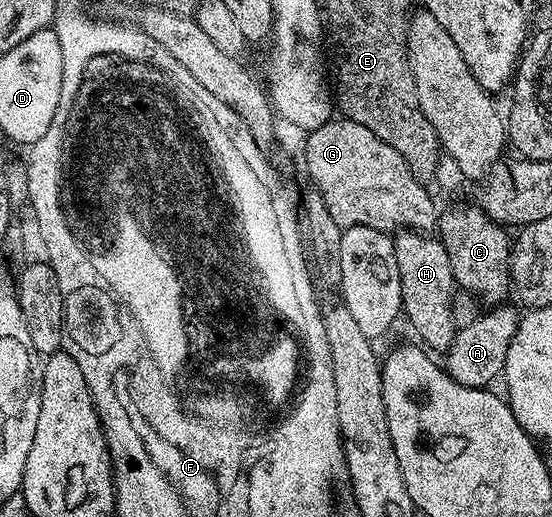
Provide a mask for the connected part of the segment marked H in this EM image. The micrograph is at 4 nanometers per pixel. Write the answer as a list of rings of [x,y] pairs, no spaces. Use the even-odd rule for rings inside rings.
[[[401,229],[393,235],[393,240],[396,268],[400,272],[402,314],[410,321],[411,328],[422,337],[420,342],[423,347],[445,352],[452,344],[456,329],[452,320],[456,283],[448,252],[444,252],[444,244],[437,236],[417,230]]]

